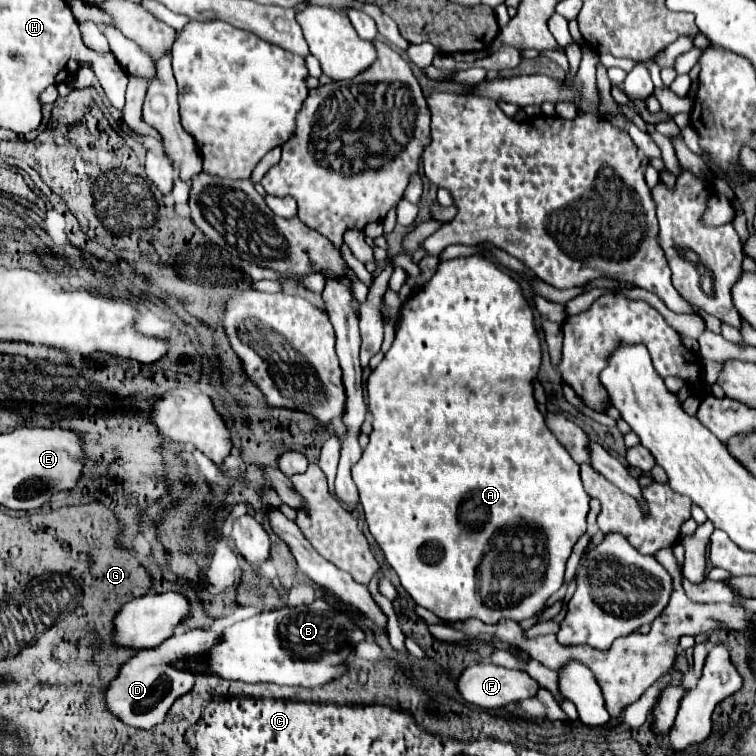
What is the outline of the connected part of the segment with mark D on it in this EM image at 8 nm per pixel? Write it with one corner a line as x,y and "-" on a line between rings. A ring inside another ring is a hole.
187,628
187,630
179,630
175,636
171,636
167,642
163,642
157,648
137,650
129,658
129,662
123,664
117,678
111,680
111,684
105,692
107,708
111,710
111,714
115,714
119,720
123,720
129,726
145,728
145,730
155,728
157,724
161,724
165,720
171,704
179,696
187,694
193,688
195,678
199,676
197,672
177,668
175,664
185,658
191,658
195,662
205,662
211,646
217,646
219,642
223,642
223,636
213,630

